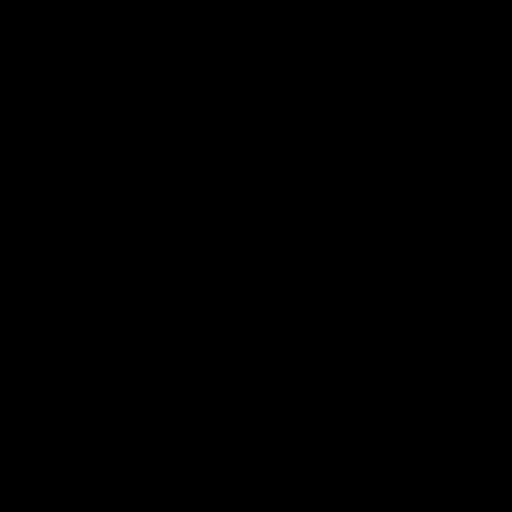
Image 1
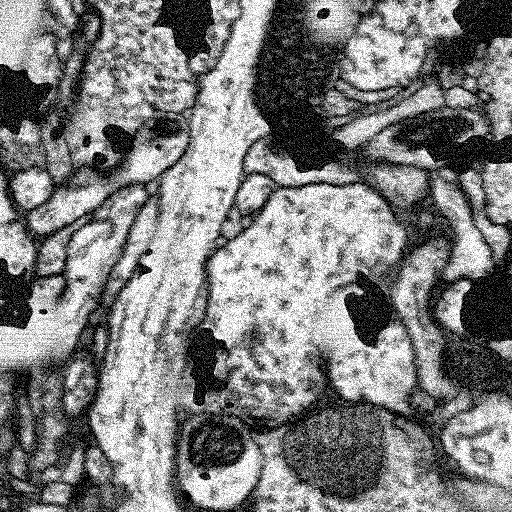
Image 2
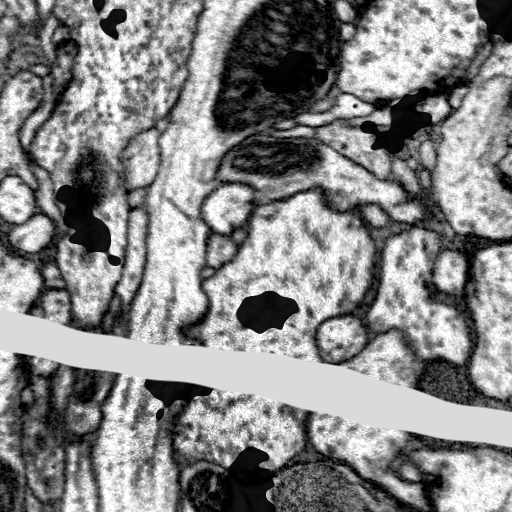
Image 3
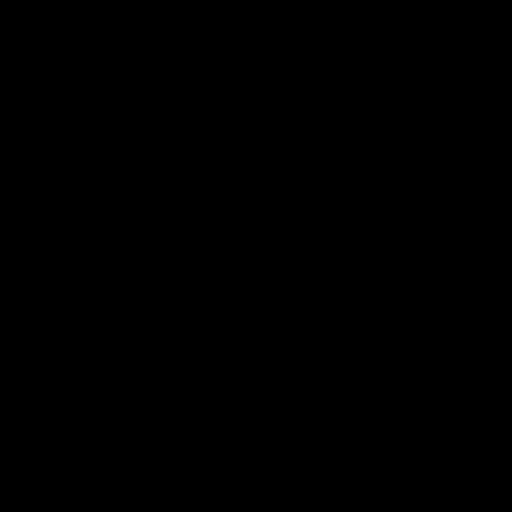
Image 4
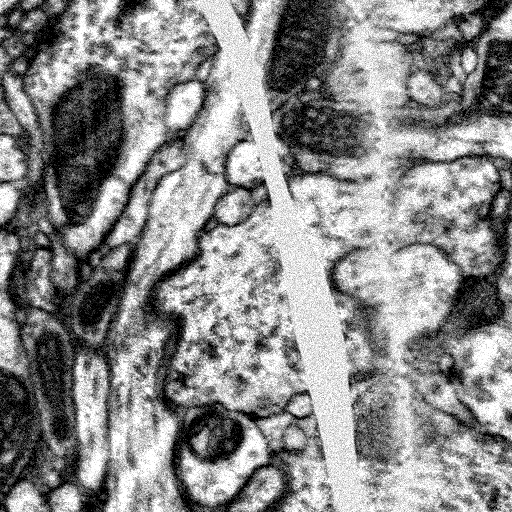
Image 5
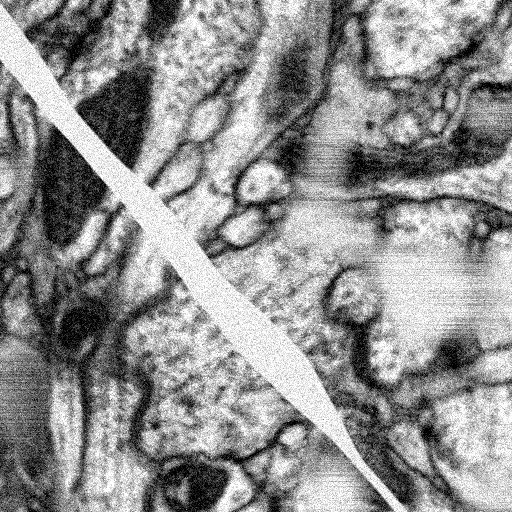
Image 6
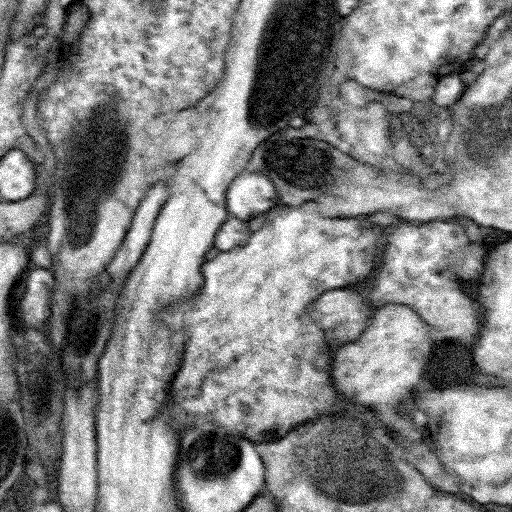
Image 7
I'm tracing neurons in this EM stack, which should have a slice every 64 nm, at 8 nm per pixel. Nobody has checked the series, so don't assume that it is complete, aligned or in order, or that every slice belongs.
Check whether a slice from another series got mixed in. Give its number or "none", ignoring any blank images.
none

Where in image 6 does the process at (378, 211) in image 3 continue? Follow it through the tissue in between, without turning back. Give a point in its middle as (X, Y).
(366, 207)

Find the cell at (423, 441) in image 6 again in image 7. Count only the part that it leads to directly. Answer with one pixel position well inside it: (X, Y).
(421, 455)

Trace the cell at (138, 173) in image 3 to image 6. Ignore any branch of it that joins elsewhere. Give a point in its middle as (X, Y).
(209, 119)

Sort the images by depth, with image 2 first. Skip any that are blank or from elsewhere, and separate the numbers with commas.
2, 3, 7, 5, 6

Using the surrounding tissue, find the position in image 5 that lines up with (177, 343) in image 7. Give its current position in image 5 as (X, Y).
(178, 318)

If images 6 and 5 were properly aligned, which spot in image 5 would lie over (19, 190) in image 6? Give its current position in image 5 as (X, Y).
(29, 170)

